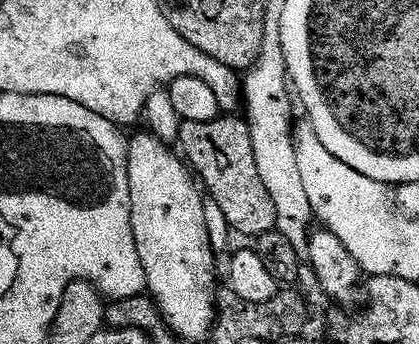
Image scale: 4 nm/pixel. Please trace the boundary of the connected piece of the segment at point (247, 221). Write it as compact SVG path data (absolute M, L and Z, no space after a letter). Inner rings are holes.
M223 113L220 114L217 119L210 119L209 121L205 121L204 123L189 123L186 121L180 122L179 125L179 134L177 136L177 143L180 143L183 146L182 154L185 156L186 162L189 164L190 170L194 172L196 176L201 180L202 186L205 188L207 186L206 194L209 196L211 194L211 199L215 202L215 207L217 210L223 214L223 219L228 223L229 226L232 227L235 231L240 231L243 235L248 235L248 237L254 237L260 235L261 233L265 233L266 231L274 231L275 228L275 213L274 213L274 205L273 198L269 197L269 192L265 189L265 185L261 183L260 174L257 173L256 162L253 157L253 146L250 145L250 133L245 133L245 129L248 127L247 125L241 125L241 117L236 117L231 113Z

